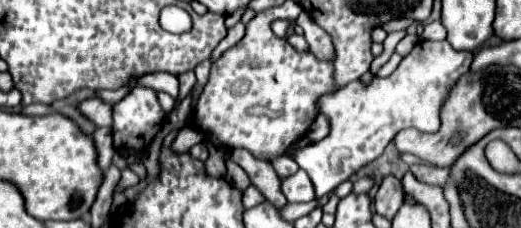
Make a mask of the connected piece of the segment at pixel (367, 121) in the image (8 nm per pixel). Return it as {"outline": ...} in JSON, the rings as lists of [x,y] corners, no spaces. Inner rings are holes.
{"outline":[[[419,41],[389,77],[373,77],[369,85],[353,81],[347,87],[321,97],[317,109],[329,119],[329,135],[317,143],[291,151],[291,157],[313,181],[315,199],[331,193],[355,171],[375,161],[389,145],[391,135],[399,129],[415,127],[423,133],[439,131],[441,105],[453,83],[469,71],[471,61],[471,51],[457,51],[449,41]]]}

